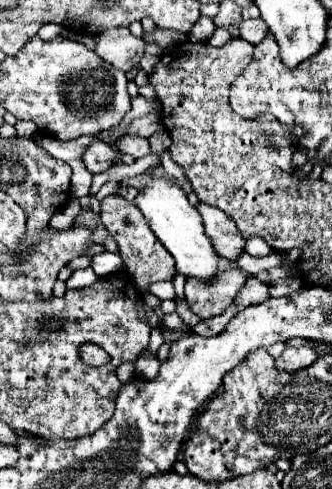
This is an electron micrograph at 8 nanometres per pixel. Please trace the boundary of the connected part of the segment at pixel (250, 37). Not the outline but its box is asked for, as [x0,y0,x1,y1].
[239,17,267,45]

